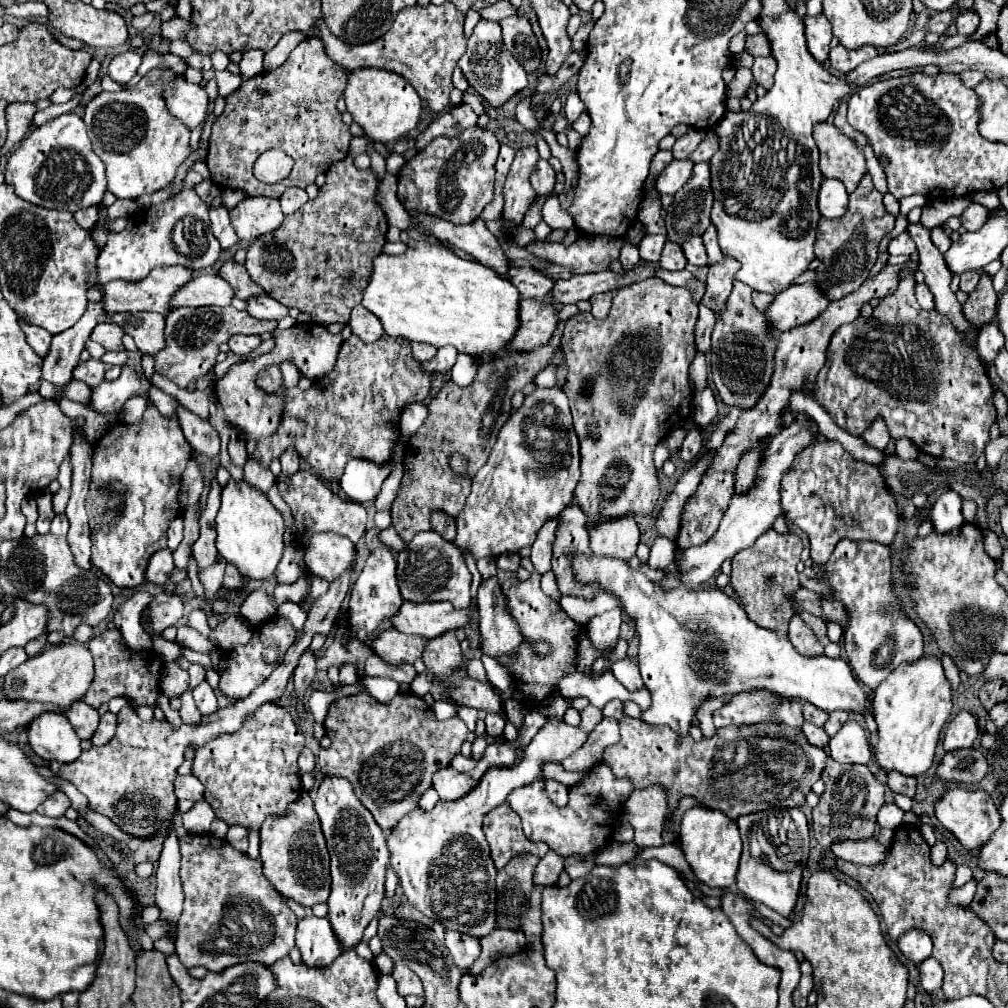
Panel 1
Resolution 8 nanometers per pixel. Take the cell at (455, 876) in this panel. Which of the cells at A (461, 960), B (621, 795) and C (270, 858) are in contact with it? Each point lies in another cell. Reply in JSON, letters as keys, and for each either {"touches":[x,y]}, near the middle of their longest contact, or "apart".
{"A":{"touches":[463,933]},"B":{"touches":[523,787]},"C":"apart"}

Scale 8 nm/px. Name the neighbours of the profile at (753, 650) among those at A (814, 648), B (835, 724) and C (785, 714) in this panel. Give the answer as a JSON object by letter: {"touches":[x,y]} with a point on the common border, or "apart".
{"A":{"touches":[798,651]},"B":{"touches":[841,710]},"C":{"touches":[772,691]}}

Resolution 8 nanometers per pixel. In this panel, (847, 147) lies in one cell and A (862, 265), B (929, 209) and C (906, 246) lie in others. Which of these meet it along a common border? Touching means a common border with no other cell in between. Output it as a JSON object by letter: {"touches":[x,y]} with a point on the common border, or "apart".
{"A":{"touches":[858,183]},"B":"apart","C":"apart"}

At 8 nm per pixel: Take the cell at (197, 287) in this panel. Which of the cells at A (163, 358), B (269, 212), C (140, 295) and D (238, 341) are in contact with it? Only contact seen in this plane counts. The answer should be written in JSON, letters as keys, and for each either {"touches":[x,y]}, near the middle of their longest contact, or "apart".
{"A":{"touches":[202,306]},"B":"apart","C":{"touches":[180,288]},"D":"apart"}

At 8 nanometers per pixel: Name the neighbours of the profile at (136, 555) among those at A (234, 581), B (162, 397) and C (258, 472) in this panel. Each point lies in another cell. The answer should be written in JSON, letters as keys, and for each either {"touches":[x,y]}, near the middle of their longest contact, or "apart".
{"A":"apart","B":{"touches":[160,412]},"C":"apart"}

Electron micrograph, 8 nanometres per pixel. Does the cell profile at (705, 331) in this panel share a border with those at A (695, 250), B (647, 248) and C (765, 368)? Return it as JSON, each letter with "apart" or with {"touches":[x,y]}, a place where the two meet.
{"A":"apart","B":"apart","C":{"touches":[712,332]}}

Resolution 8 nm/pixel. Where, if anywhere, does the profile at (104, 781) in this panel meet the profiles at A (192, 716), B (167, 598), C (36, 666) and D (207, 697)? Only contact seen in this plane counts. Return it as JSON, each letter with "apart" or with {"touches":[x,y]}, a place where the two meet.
{"A":{"touches":[193,723]},"B":"apart","C":"apart","D":{"touches":[210,713]}}

